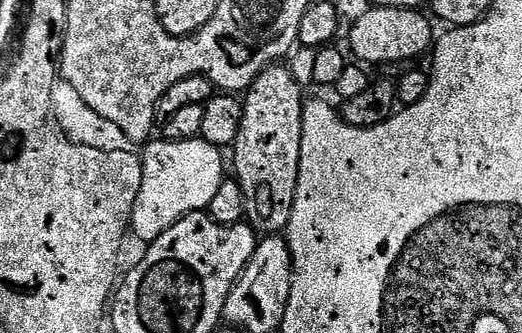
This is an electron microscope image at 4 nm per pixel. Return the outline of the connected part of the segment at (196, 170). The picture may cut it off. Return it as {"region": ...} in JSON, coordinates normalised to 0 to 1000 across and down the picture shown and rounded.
{"region":[[[291,417],[272,450],[274,523],[270,574],[262,574],[262,610],[251,637],[249,697],[268,727],[299,724],[331,670],[366,640],[387,640],[412,604],[427,556],[429,450],[385,417],[364,423],[318,423]]]}

